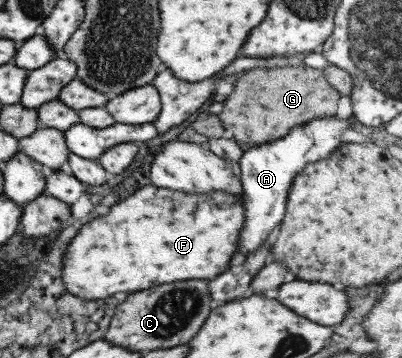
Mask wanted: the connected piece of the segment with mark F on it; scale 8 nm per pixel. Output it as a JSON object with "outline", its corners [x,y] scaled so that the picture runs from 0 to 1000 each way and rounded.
{"outline":[[[361,517],[336,528],[316,556],[294,559],[271,595],[201,631],[162,693],[152,726],[152,785],[162,813],[187,830],[231,841],[261,835],[281,818],[331,818],[371,807],[400,791],[515,779],[565,746],[575,707],[590,690],[590,656],[604,617],[602,550],[570,547],[557,536],[465,545],[415,525]]]}

